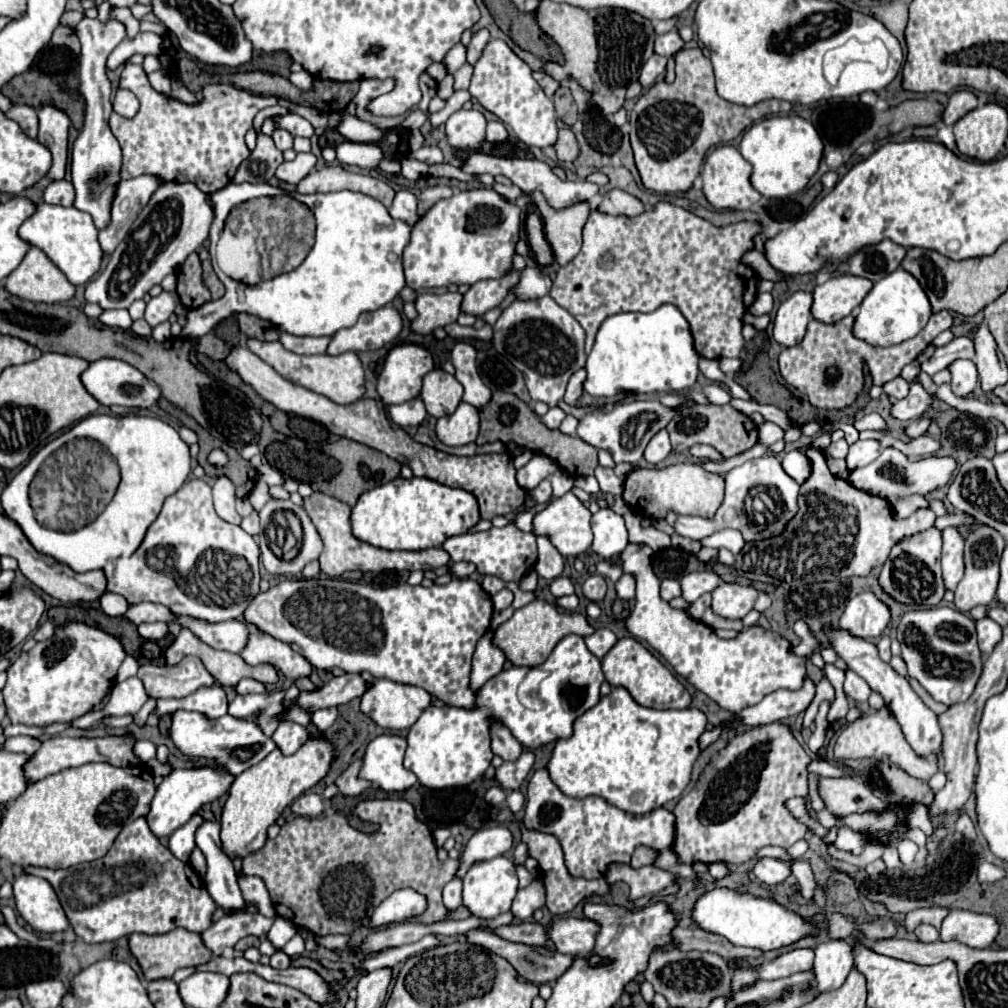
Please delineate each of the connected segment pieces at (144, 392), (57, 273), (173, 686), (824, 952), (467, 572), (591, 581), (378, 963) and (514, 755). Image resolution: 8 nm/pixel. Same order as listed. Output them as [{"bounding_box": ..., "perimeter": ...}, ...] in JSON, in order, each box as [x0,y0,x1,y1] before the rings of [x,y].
[{"bounding_box":[82,359,162,409],"perimeter":[[[98,359],[94,363],[90,363],[90,367],[82,373],[82,383],[86,387],[86,391],[102,405],[112,407],[112,405],[126,405],[126,407],[140,407],[140,409],[148,409],[152,405],[158,403],[158,399],[162,397],[160,387],[150,381],[148,377],[144,377],[136,367],[118,361],[118,359]]]},{"bounding_box":[6,247,76,303],"perimeter":[[[32,247],[28,255],[22,259],[22,263],[6,277],[6,291],[22,299],[34,301],[34,303],[64,303],[74,297],[76,287],[64,277],[64,273],[38,247]]]},{"bounding_box":[138,657,214,699],"perimeter":[[[186,657],[176,667],[142,665],[138,677],[144,683],[148,697],[154,699],[184,699],[200,687],[214,685],[214,677],[198,657]]]},{"bounding_box":[814,939,854,993],"perimeter":[[[832,939],[820,943],[814,953],[816,953],[814,973],[818,991],[826,993],[832,989],[840,989],[840,985],[844,985],[848,973],[854,967],[852,943],[844,939]]]},{"bounding_box":[450,561,476,577],"perimeter":[[[460,561],[460,563],[452,563],[450,565],[450,573],[456,575],[456,577],[470,577],[474,571],[476,571],[476,567],[472,563]]]},{"bounding_box":[582,575,606,603],"perimeter":[[[590,575],[590,577],[584,581],[582,589],[584,589],[584,595],[586,595],[590,601],[596,601],[596,603],[598,603],[598,601],[602,601],[604,595],[606,595],[606,581],[604,581],[602,575]]]},{"bounding_box":[362,935,438,971],"perimeter":[[[426,935],[418,943],[410,943],[410,945],[402,945],[402,947],[390,947],[390,949],[384,949],[384,951],[380,951],[376,955],[366,957],[362,961],[362,969],[364,971],[374,971],[378,967],[396,967],[396,965],[404,963],[408,957],[420,955],[420,953],[436,947],[436,945],[438,945],[436,935]]]},{"bounding_box":[490,721,522,761],"perimeter":[[[492,721],[490,739],[494,755],[500,755],[504,761],[516,761],[522,753],[522,745],[512,737],[512,731],[506,725],[500,725],[500,721]]]}]

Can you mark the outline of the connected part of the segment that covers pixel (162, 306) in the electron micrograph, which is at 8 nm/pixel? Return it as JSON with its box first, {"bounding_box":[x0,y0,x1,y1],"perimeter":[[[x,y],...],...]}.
{"bounding_box":[144,291,176,327],"perimeter":[[[162,291],[158,297],[152,297],[146,305],[146,313],[144,313],[144,319],[150,327],[156,327],[160,325],[162,321],[166,321],[172,313],[174,313],[174,307],[176,307],[176,301],[170,293]]]}

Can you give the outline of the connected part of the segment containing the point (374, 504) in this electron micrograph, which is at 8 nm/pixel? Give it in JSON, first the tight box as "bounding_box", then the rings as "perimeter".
{"bounding_box":[352,477,478,551],"perimeter":[[[396,477],[386,485],[362,493],[352,509],[352,533],[364,543],[388,551],[420,551],[440,547],[448,537],[470,531],[478,521],[478,501],[472,493],[452,489],[424,477]]]}

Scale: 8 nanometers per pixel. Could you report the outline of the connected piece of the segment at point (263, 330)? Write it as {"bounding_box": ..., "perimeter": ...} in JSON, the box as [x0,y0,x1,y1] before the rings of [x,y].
{"bounding_box":[238,313,278,341],"perimeter":[[[238,313],[238,325],[240,331],[248,337],[248,339],[258,339],[258,341],[278,341],[278,329],[264,321],[258,319],[256,315],[248,315],[248,313]]]}

